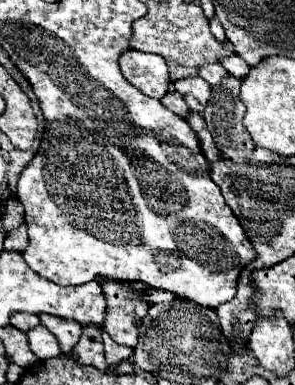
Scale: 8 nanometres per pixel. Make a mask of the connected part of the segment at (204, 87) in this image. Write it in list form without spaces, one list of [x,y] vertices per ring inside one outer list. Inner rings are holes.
[[[190,76],[190,78],[180,78],[174,82],[176,90],[180,94],[190,94],[194,96],[198,102],[206,104],[210,100],[210,84],[206,80],[202,80],[200,76]]]

